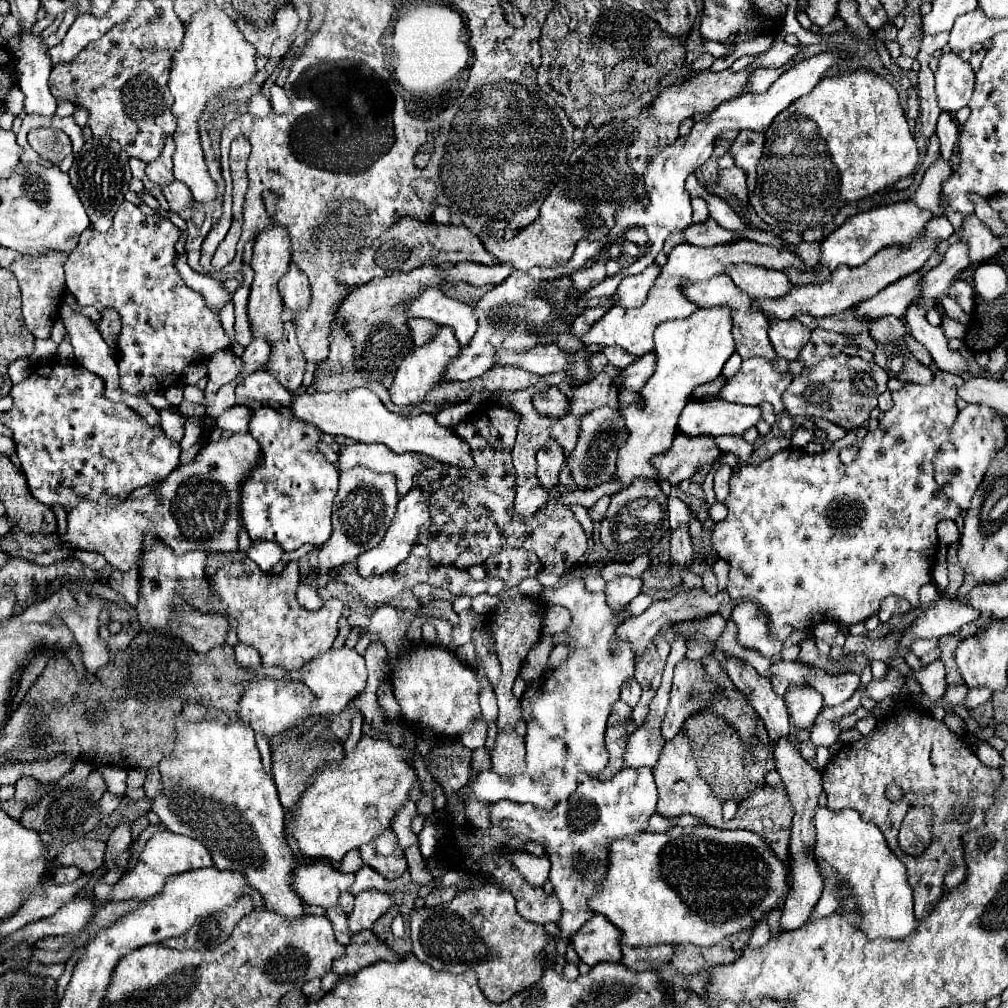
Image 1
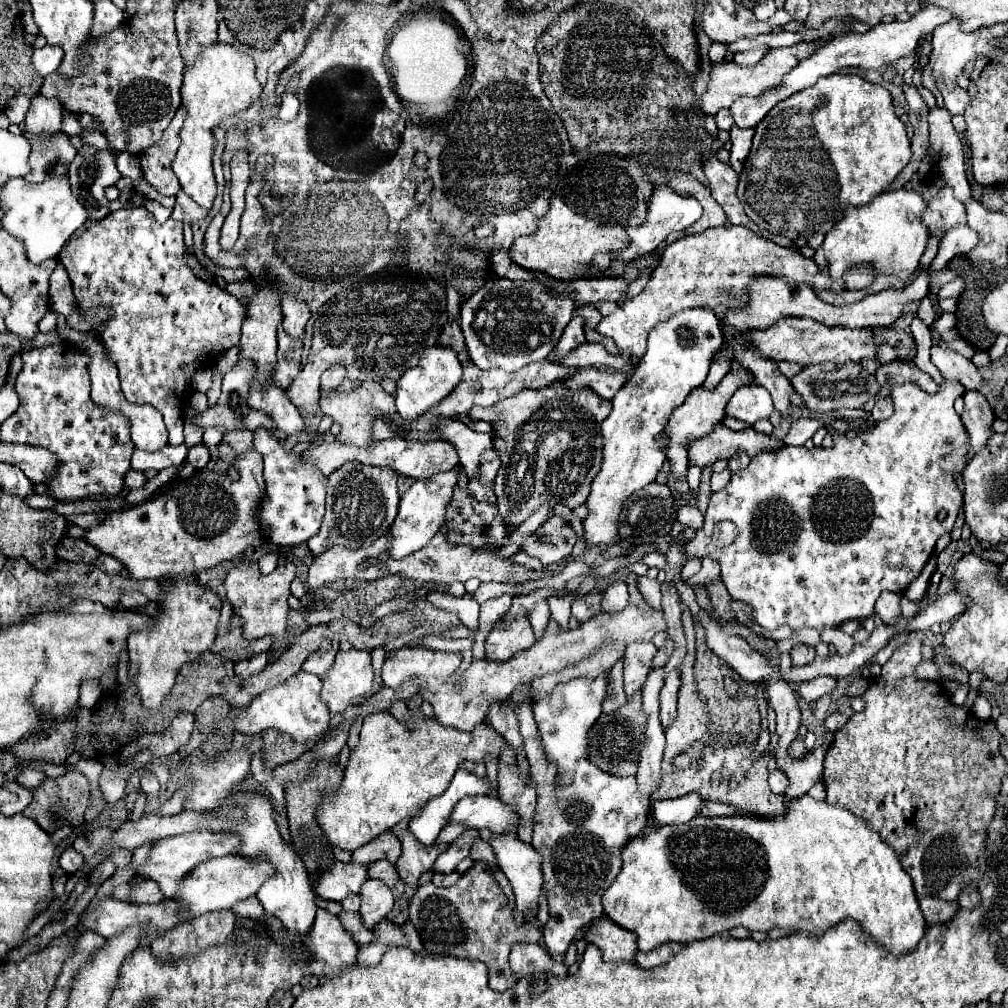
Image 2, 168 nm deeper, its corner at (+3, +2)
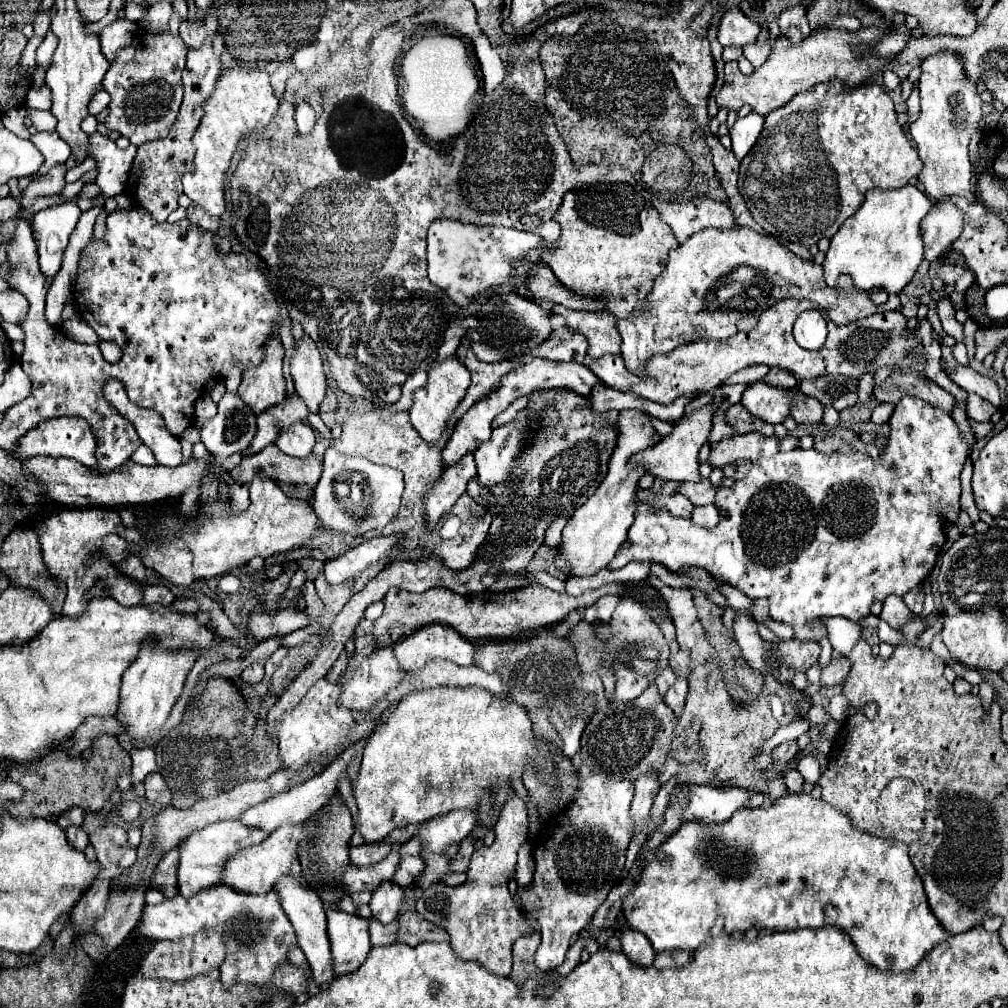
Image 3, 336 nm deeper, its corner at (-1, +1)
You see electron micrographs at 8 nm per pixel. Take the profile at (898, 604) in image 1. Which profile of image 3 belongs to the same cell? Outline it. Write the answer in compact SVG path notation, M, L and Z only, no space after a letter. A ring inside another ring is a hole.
M891 596L883 602L883 610L879 614L881 620L885 620L891 628L901 630L909 620L913 620L915 616L911 614L911 610L905 606L901 596Z

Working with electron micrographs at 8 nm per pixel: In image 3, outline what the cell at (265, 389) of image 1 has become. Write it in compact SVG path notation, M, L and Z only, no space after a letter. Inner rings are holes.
M295 422L287 430L283 430L283 434L279 434L275 444L289 456L307 458L315 446L315 434L313 428L305 422Z

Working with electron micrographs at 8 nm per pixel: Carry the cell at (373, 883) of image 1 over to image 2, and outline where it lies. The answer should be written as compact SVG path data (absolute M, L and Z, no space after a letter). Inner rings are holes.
M375 861L375 863L371 863L369 869L367 869L367 877L369 879L381 879L389 887L395 887L395 883L399 881L395 865L391 865L389 861Z

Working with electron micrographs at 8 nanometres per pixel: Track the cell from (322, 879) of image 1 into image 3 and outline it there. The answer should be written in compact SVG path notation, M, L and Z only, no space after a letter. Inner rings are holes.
M391 852L385 860L373 866L365 866L365 868L355 868L353 864L347 866L347 872L343 874L345 892L347 894L355 894L363 890L373 892L381 882L393 878L397 864L399 864L399 854Z

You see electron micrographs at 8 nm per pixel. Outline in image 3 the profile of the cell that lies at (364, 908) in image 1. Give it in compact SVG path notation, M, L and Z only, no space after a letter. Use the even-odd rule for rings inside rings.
M383 882L373 892L373 898L369 902L369 906L373 910L373 918L383 922L383 924L393 922L401 910L403 898L405 898L405 894L403 894L403 888L399 888L399 884Z

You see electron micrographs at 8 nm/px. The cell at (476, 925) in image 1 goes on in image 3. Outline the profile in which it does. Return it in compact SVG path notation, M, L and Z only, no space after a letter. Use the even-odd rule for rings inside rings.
M513 792L495 824L495 842L473 854L467 880L461 886L445 886L439 882L423 890L421 898L415 902L415 910L425 920L443 926L449 932L451 946L461 960L475 960L497 976L509 976L513 942L533 930L507 888L517 864L517 850L527 840L527 824L525 802Z

